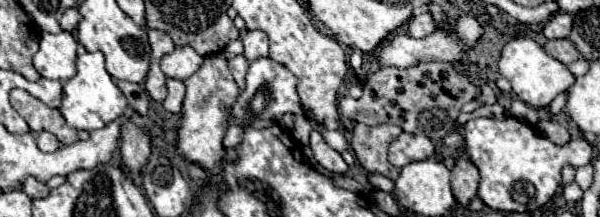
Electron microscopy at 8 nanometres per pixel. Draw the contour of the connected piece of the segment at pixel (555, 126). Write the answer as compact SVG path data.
M539 121L539 127L547 139L555 141L555 145L565 145L571 139L569 131L555 121Z

